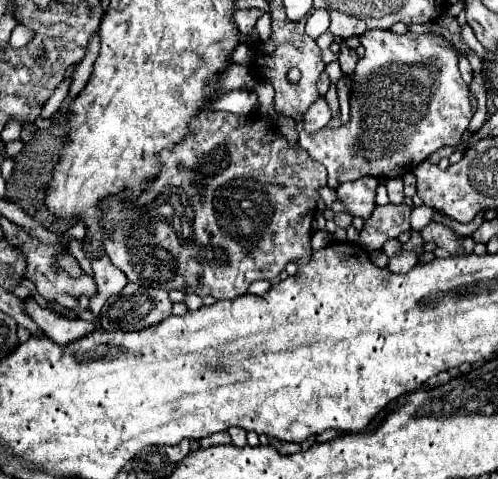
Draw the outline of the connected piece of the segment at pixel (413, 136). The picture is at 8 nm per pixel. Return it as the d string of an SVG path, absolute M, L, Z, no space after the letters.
M369 30L361 36L361 44L365 48L365 56L357 62L355 72L351 76L351 94L349 94L349 104L351 104L351 120L339 128L325 128L319 130L311 136L307 136L307 132L301 128L301 118L295 120L297 124L297 132L299 132L299 146L303 150L309 152L309 156L317 162L321 162L327 168L327 186L329 188L337 188L343 182L353 182L361 176L373 176L373 178L397 178L401 174L411 172L419 162L423 162L425 158L429 158L437 148L441 146L457 146L461 134L467 130L471 118L473 118L473 108L471 108L471 100L469 100L469 86L463 82L461 74L459 74L459 52L455 46L451 46L447 40L443 40L443 36L437 34L395 34L391 30Z

